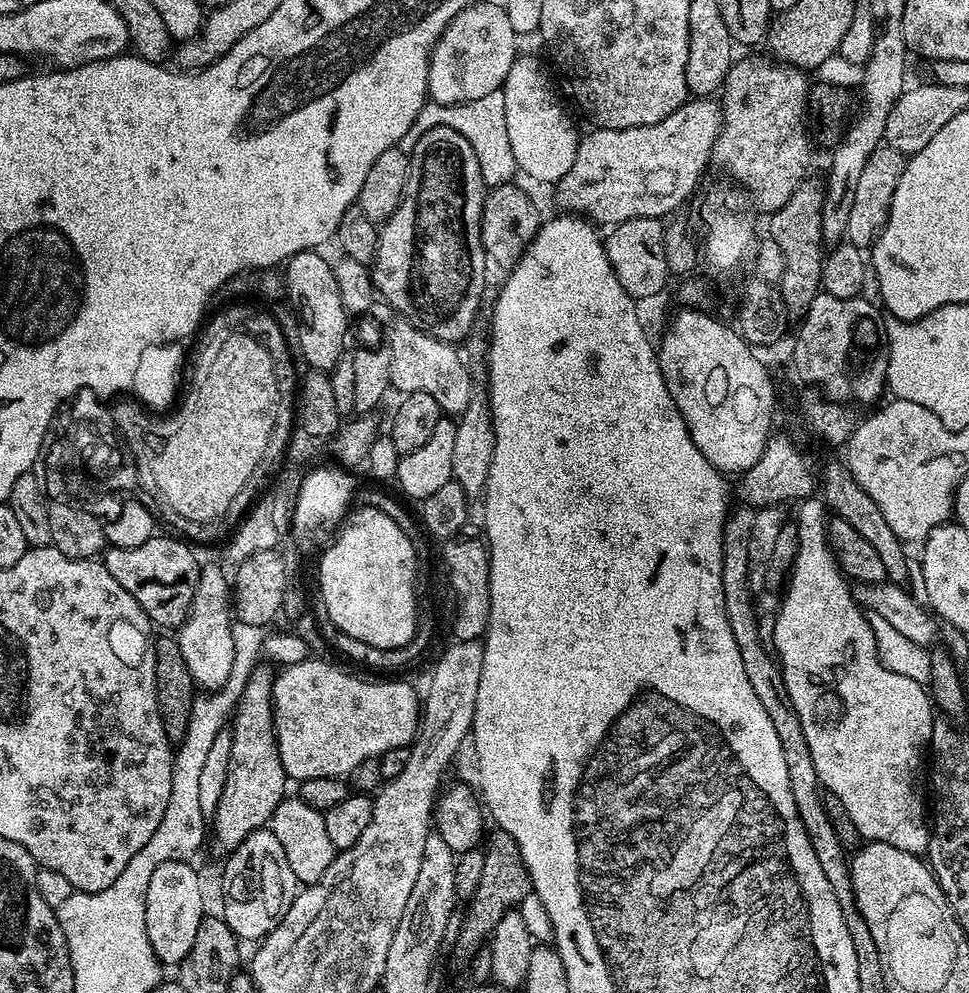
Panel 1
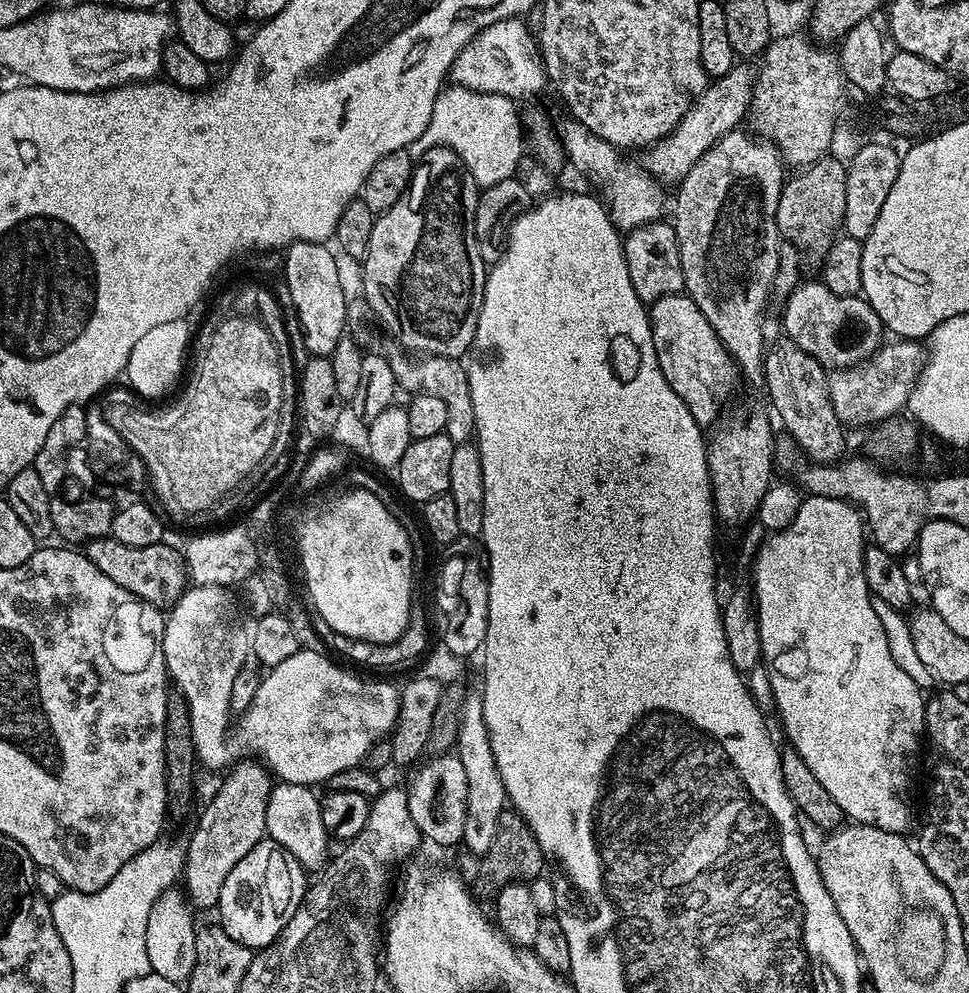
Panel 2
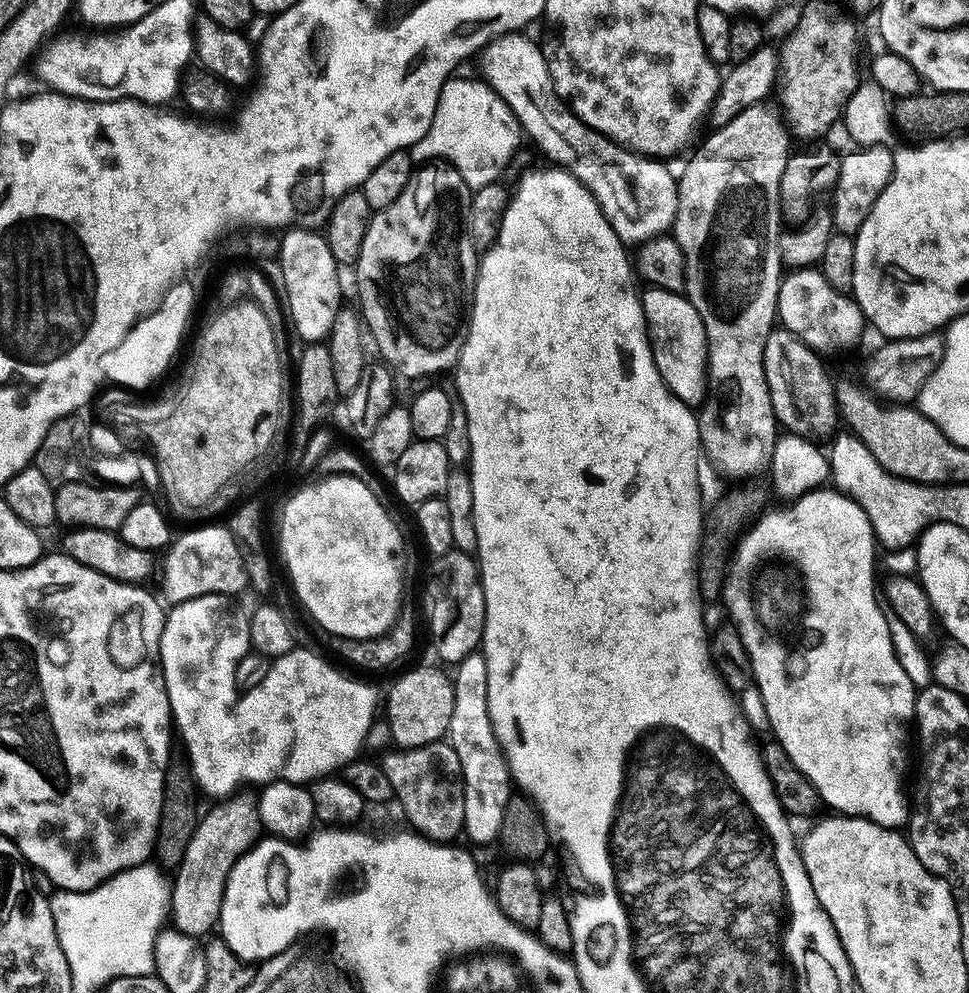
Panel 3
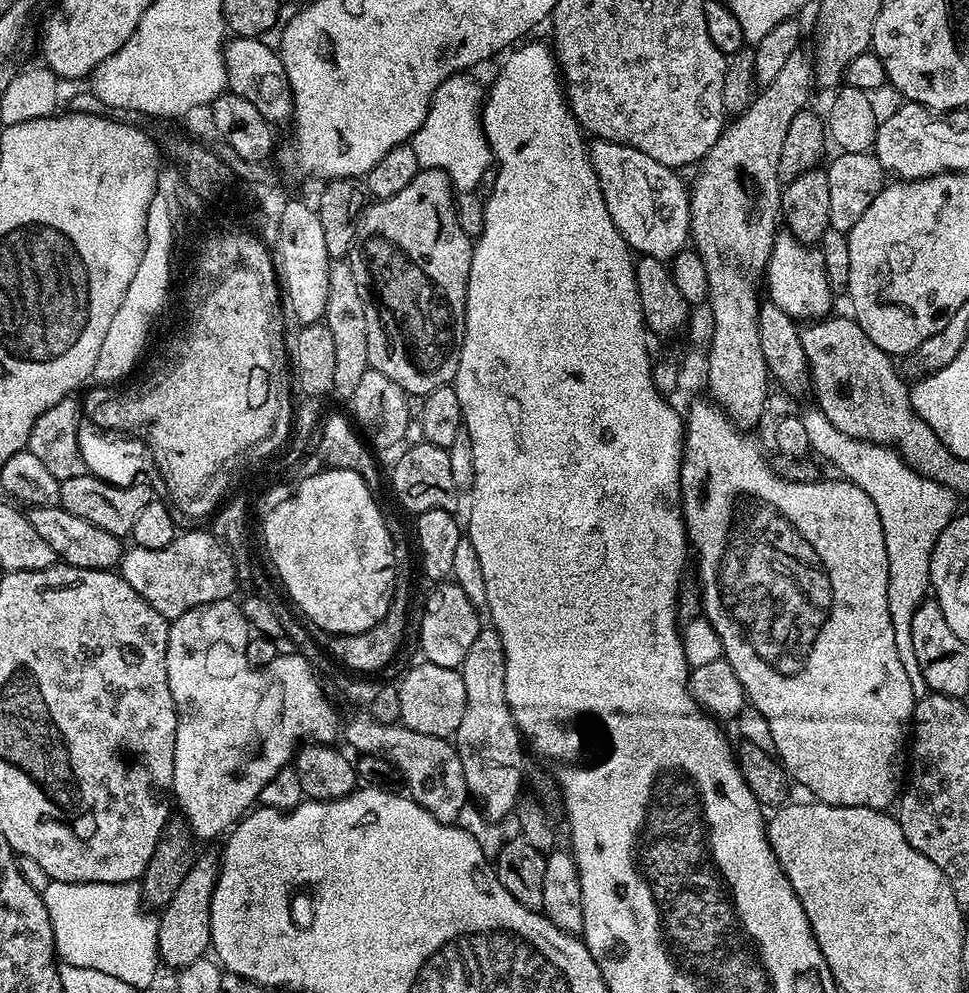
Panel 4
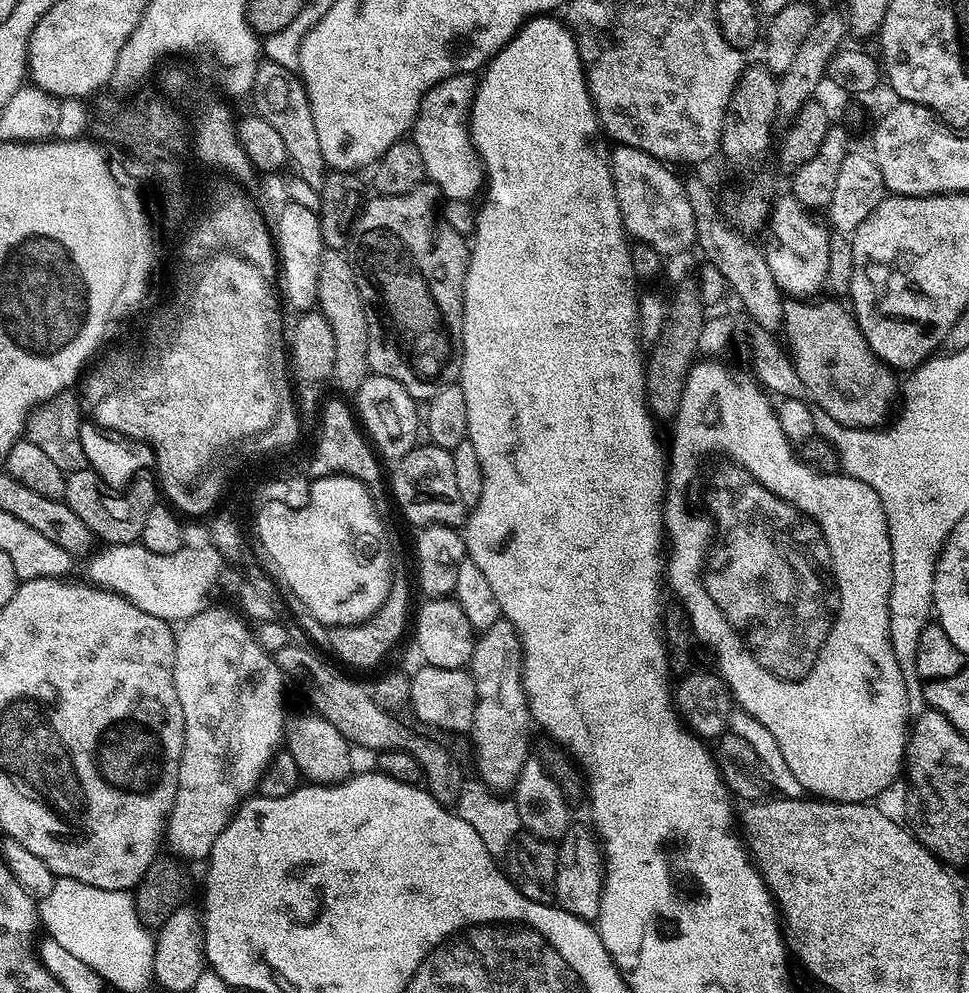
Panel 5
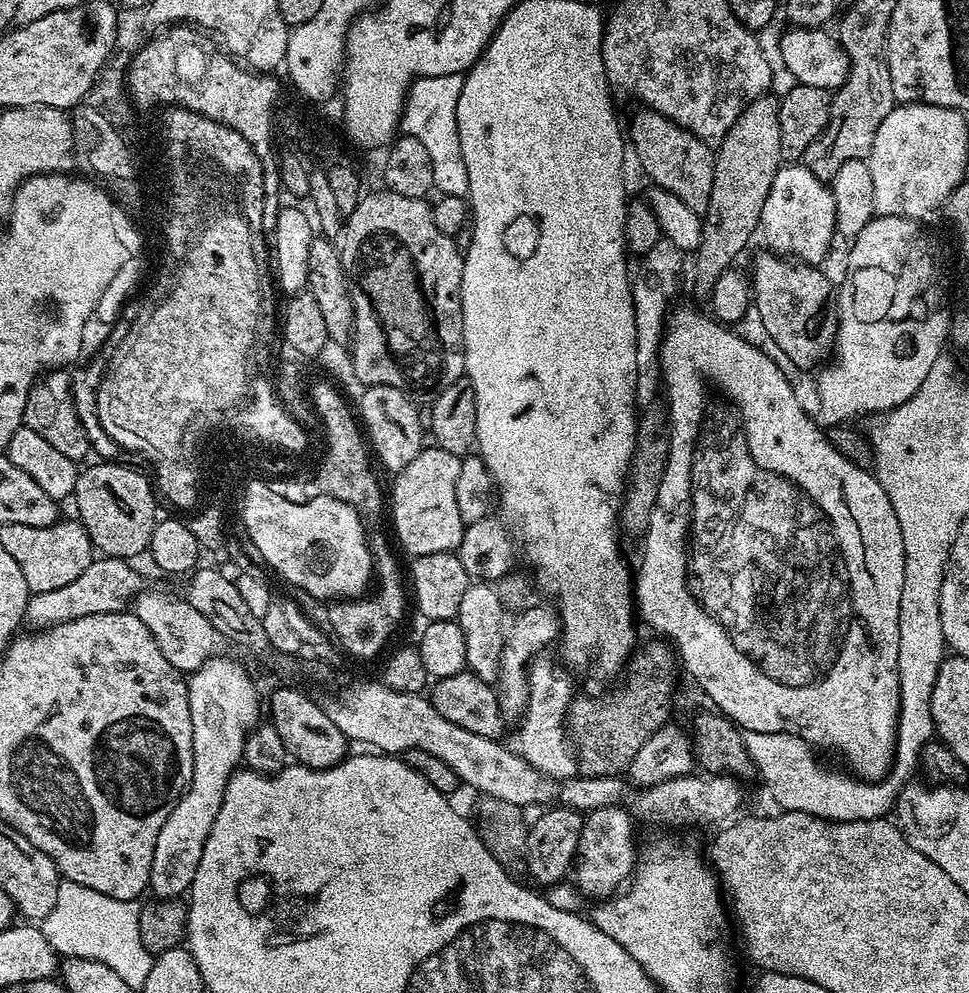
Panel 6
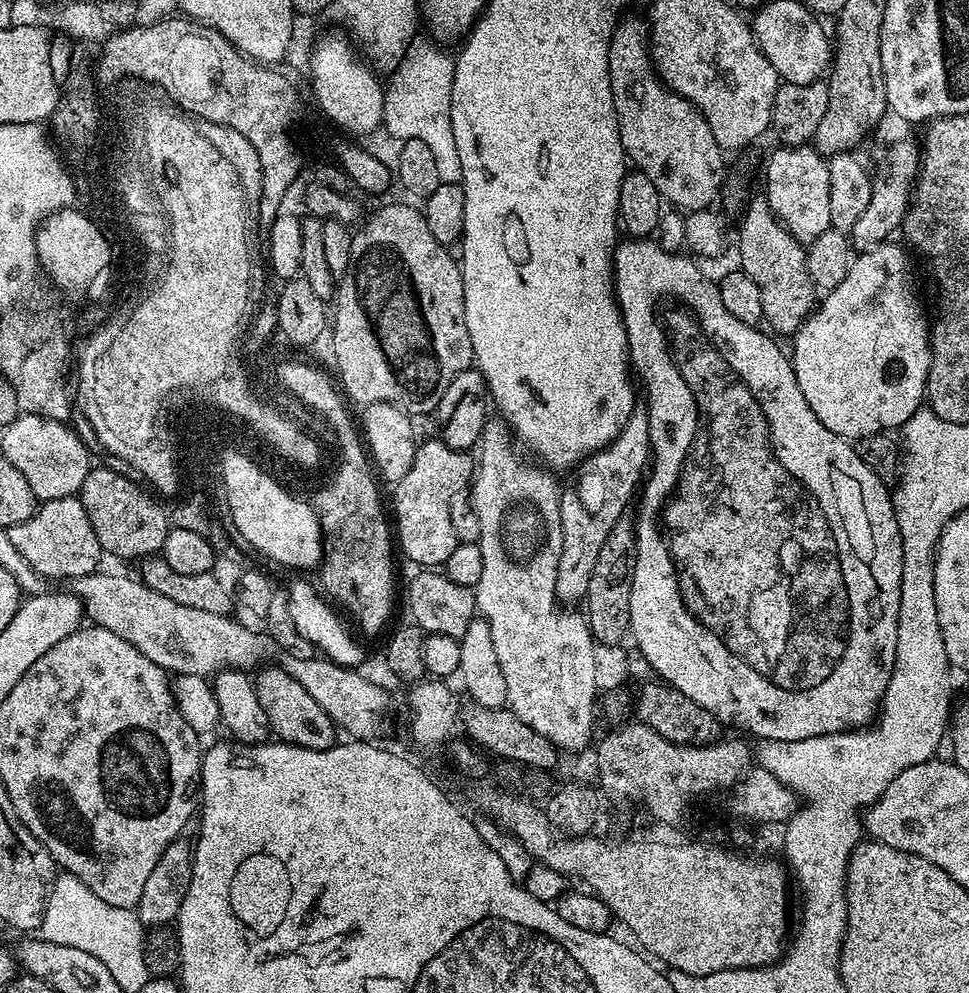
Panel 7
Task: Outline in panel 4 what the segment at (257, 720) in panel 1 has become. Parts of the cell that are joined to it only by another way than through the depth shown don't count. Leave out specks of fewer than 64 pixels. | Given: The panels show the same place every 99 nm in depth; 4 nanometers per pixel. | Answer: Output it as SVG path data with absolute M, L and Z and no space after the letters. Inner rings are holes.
M197 855L192 862L192 868L182 878L182 886L174 894L174 898L169 904L163 905L158 916L158 927L156 930L156 947L161 961L164 960L172 967L172 970L185 968L190 962L201 959L205 955L204 951L209 951L212 942L212 895L216 889L216 877L220 875L220 866L217 857Z

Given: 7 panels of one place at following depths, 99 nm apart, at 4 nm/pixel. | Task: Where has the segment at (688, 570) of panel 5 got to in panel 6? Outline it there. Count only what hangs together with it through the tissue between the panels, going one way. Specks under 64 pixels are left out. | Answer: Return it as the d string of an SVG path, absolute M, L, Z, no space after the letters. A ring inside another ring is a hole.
M696 308L671 309L666 321L666 331L660 342L660 371L662 373L662 392L668 395L666 407L668 409L668 422L672 434L670 442L670 454L666 474L662 474L662 486L658 490L658 498L654 502L654 510L650 514L648 530L642 537L644 543L644 557L640 560L640 573L637 571L634 576L634 604L638 609L638 616L645 620L657 637L671 643L672 648L678 653L679 663L683 671L692 675L692 680L713 700L715 707L723 715L727 716L737 728L741 730L758 730L762 734L774 734L775 732L789 732L798 738L802 738L810 746L820 748L833 748L840 752L840 756L849 764L847 767L859 779L880 780L888 769L891 768L896 755L896 723L900 717L900 679L898 678L898 610L902 602L902 578L904 577L904 547L902 546L902 526L898 526L898 517L894 515L894 506L890 506L890 498L886 490L877 482L875 475L867 468L860 468L854 462L850 462L834 446L830 446L827 435L816 429L817 421L804 413L796 392L792 389L783 372L776 366L775 362L764 353L761 347L756 347L744 340L731 327L725 326L711 315L699 312Z

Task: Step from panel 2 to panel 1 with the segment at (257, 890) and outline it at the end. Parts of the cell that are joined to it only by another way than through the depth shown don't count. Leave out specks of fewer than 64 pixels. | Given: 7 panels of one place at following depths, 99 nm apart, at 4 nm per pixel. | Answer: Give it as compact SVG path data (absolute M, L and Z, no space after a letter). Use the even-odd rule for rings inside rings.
M271 830L252 832L233 852L228 853L223 864L232 872L224 876L222 919L241 941L259 942L282 922L288 910L286 901L298 888L294 870L290 870L290 862L286 862L286 853L282 851L282 842L278 842Z

